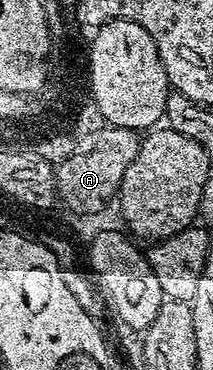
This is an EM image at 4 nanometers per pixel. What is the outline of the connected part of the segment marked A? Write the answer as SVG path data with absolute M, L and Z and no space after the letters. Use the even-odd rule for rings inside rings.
M106 125L97 131L86 132L80 138L81 141L79 143L76 142L76 150L68 158L60 160L60 163L56 166L55 176L58 196L63 200L63 203L65 201L72 214L97 215L101 213L101 210L106 207L112 198L113 200L116 198L121 188L123 175L126 174L127 168L134 162L142 140L136 130L110 125Z

